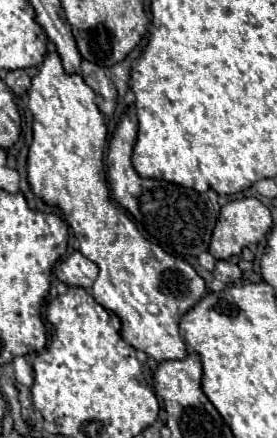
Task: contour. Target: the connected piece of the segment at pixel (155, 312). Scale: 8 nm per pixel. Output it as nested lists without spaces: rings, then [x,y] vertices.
[[[51,41],[49,51],[45,53],[43,63],[37,67],[37,75],[33,77],[33,85],[29,89],[29,109],[33,113],[33,143],[29,147],[27,159],[29,185],[39,199],[63,213],[67,225],[73,229],[79,241],[79,251],[99,267],[99,275],[93,285],[95,301],[121,319],[119,333],[131,347],[145,351],[155,361],[183,359],[187,355],[187,347],[179,335],[179,319],[203,297],[205,281],[187,261],[165,253],[159,245],[141,237],[135,223],[111,199],[103,163],[107,127],[95,105],[95,93],[79,73],[65,73],[61,57],[57,55]]]

